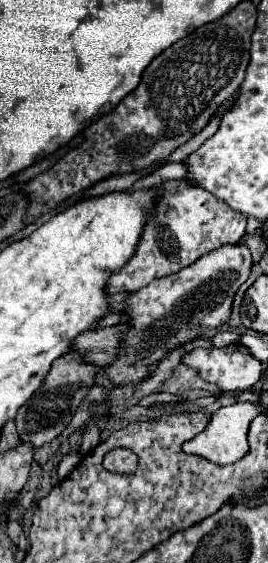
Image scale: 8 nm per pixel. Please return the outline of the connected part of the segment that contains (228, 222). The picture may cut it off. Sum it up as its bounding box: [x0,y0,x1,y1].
[108,180,246,294]

